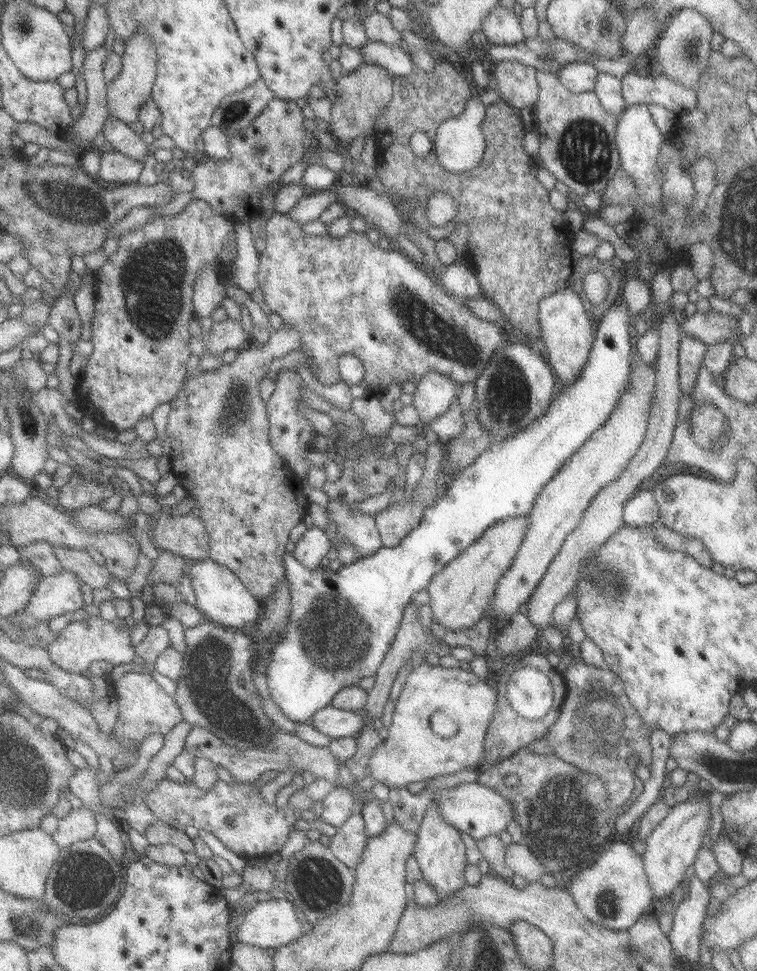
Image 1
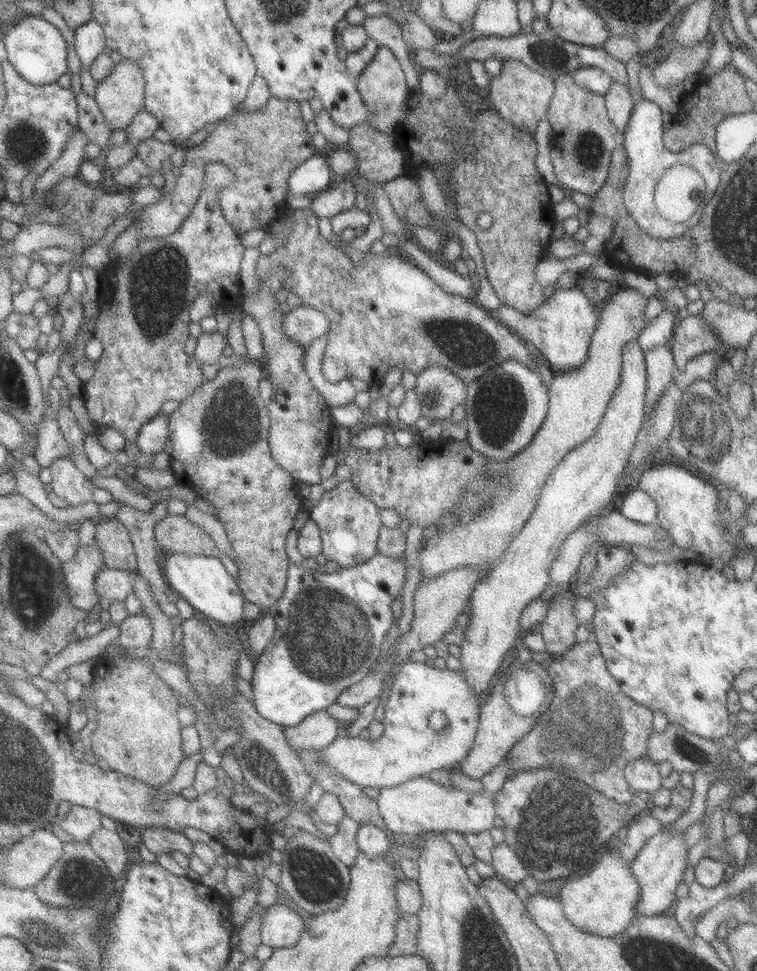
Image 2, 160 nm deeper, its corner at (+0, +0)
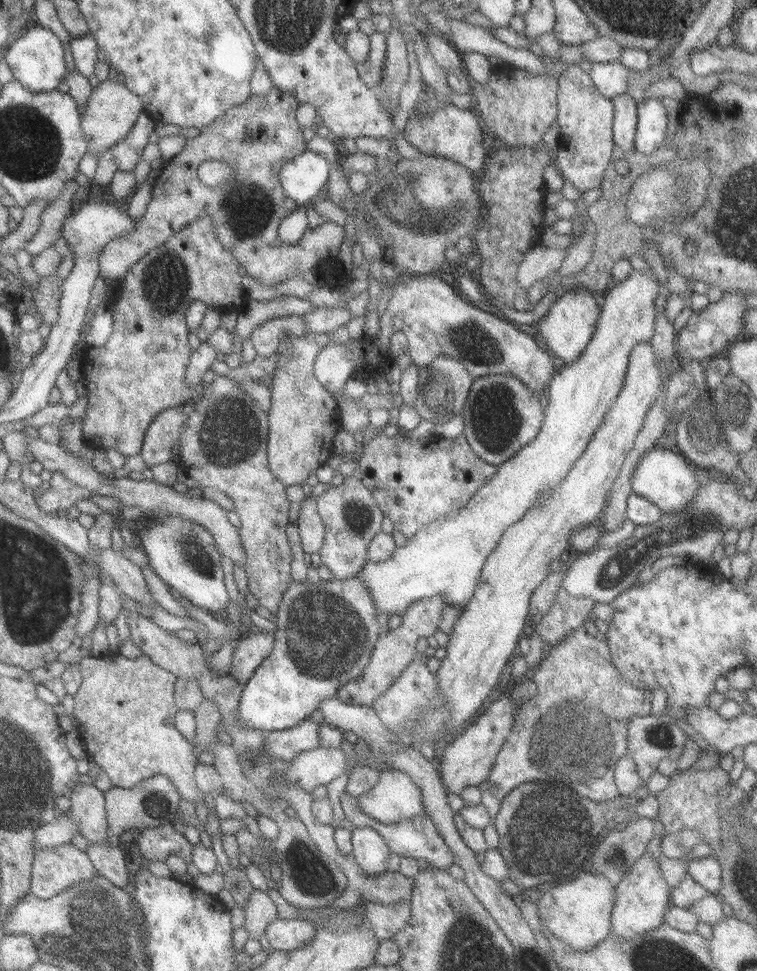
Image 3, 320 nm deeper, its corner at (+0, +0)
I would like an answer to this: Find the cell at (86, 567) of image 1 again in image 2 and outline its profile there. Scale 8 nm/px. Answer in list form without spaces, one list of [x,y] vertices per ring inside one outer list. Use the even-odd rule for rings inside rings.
[[[103,568],[98,574],[96,580],[96,587],[101,600],[103,600],[103,607],[111,605],[114,602],[123,602],[131,591],[134,590],[134,576],[136,571],[123,571],[113,568]]]

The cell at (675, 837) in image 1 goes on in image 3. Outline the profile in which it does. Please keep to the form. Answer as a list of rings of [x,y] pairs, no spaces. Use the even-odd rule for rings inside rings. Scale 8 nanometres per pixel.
[[[643,853],[614,886],[609,936],[614,936],[618,940],[631,940],[638,934],[643,934],[662,924],[663,913],[670,906],[669,889],[659,869],[658,858],[653,860],[649,853]]]

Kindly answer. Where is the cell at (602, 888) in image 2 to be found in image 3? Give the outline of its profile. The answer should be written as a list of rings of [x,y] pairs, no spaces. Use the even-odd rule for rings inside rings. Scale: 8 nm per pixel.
[[[582,872],[577,878],[543,890],[538,900],[539,916],[544,926],[569,950],[583,952],[597,945],[610,934],[610,912],[614,904],[614,886],[599,875]]]

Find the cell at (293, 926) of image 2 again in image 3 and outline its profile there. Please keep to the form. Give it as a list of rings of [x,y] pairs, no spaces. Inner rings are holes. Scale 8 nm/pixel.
[[[275,919],[266,930],[266,936],[275,951],[293,952],[314,940],[317,928],[313,922],[297,919]]]

